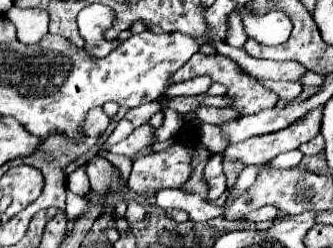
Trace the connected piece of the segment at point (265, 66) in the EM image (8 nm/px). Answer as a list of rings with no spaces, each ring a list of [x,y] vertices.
[[[208,41],[220,55],[234,59],[242,69],[252,73],[256,79],[270,79],[270,81],[296,81],[300,83],[306,69],[298,61],[270,61],[270,59],[256,59],[248,55],[244,49],[234,49],[226,41]]]

